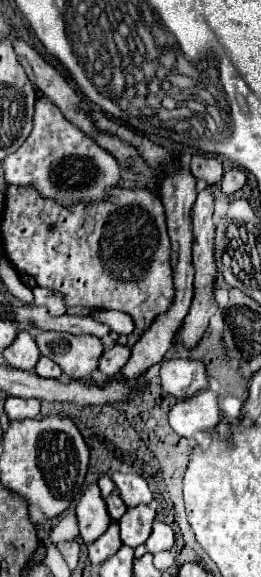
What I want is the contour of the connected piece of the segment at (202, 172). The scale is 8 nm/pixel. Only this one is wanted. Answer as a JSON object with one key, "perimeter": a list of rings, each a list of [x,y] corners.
{"perimeter":[[[196,153],[192,157],[190,171],[196,179],[202,179],[202,181],[206,181],[208,187],[212,187],[212,185],[218,185],[222,179],[222,161]]]}

